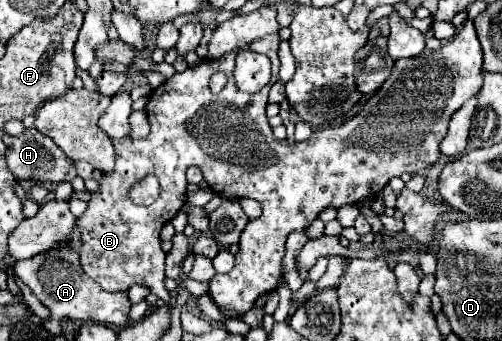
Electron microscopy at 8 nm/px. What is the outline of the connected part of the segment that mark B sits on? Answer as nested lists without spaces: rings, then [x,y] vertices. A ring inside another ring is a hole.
[[[468,18],[458,34],[438,50],[424,48],[418,58],[398,60],[392,68],[392,74],[382,84],[382,88],[370,96],[364,108],[338,128],[326,128],[312,132],[312,136],[304,142],[284,142],[284,140],[270,140],[272,128],[266,118],[266,104],[268,104],[268,90],[278,80],[280,60],[278,60],[278,44],[280,36],[268,34],[266,38],[254,40],[248,48],[252,52],[266,54],[272,58],[272,82],[264,86],[258,94],[244,94],[236,88],[232,68],[236,50],[226,54],[226,58],[218,60],[200,60],[196,66],[186,68],[184,72],[176,72],[164,84],[154,88],[148,96],[146,114],[150,120],[150,134],[140,140],[122,138],[114,140],[116,150],[116,164],[110,174],[102,174],[98,182],[98,192],[92,194],[86,212],[76,220],[76,228],[80,230],[80,264],[82,270],[96,280],[102,290],[106,292],[122,292],[134,284],[148,286],[154,294],[169,305],[170,292],[164,284],[166,253],[160,248],[160,230],[166,222],[170,222],[186,200],[186,170],[190,166],[200,166],[204,170],[204,180],[208,186],[222,198],[254,198],[262,204],[262,216],[250,222],[242,236],[240,236],[240,252],[236,254],[236,264],[228,274],[218,274],[210,280],[210,298],[220,306],[224,318],[238,318],[246,314],[254,302],[276,290],[282,282],[282,258],[284,258],[284,244],[290,232],[306,232],[308,226],[320,216],[322,210],[328,206],[342,208],[346,204],[360,204],[364,198],[376,198],[380,190],[390,182],[394,176],[402,176],[404,172],[418,174],[424,168],[432,166],[440,158],[440,142],[446,136],[450,116],[460,110],[460,106],[478,94],[482,88],[482,48],[476,38],[476,30],[472,20]],[[214,72],[222,72],[228,82],[220,94],[212,94],[210,90],[210,76]],[[154,174],[160,180],[160,198],[150,206],[134,206],[128,198],[128,190],[140,178]]]

